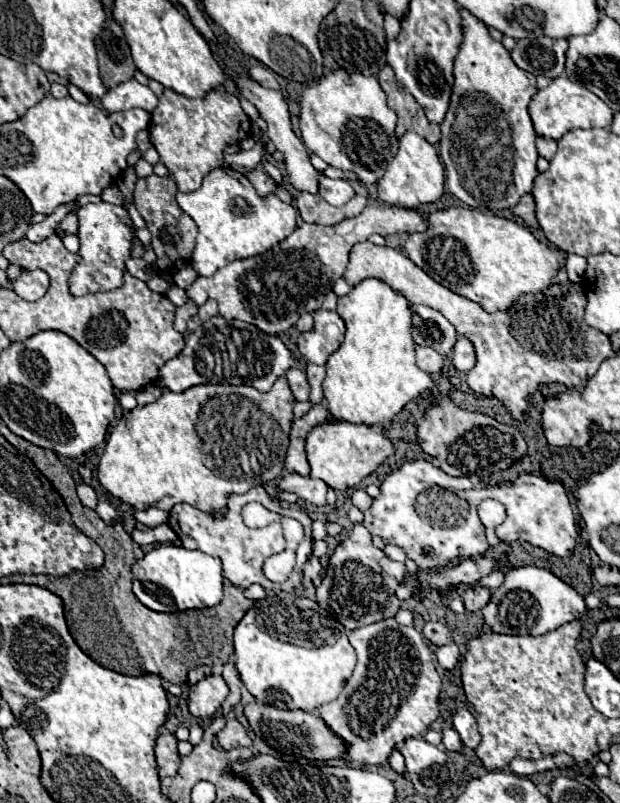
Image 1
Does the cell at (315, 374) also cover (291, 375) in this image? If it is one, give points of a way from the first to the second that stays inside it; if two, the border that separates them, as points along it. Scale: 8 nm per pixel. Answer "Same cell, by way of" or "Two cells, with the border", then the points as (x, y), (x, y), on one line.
Two cells, with the border (305, 371), (306, 378), (308, 379), (308, 384), (310, 384), (309, 401)

